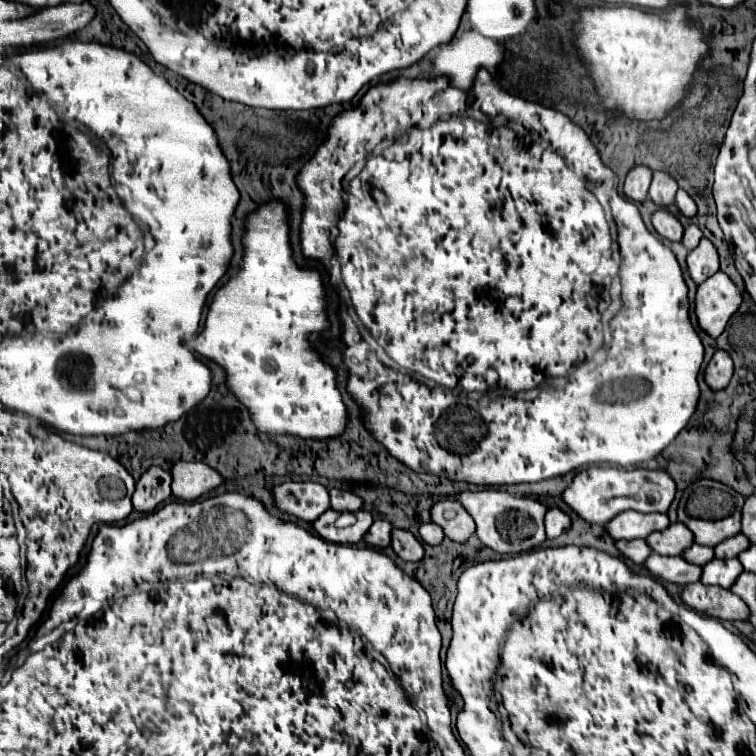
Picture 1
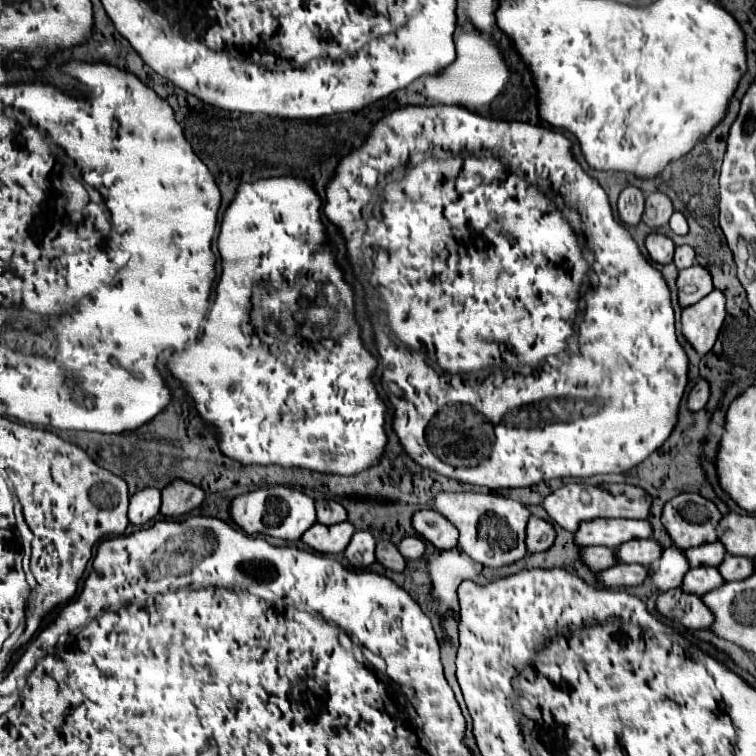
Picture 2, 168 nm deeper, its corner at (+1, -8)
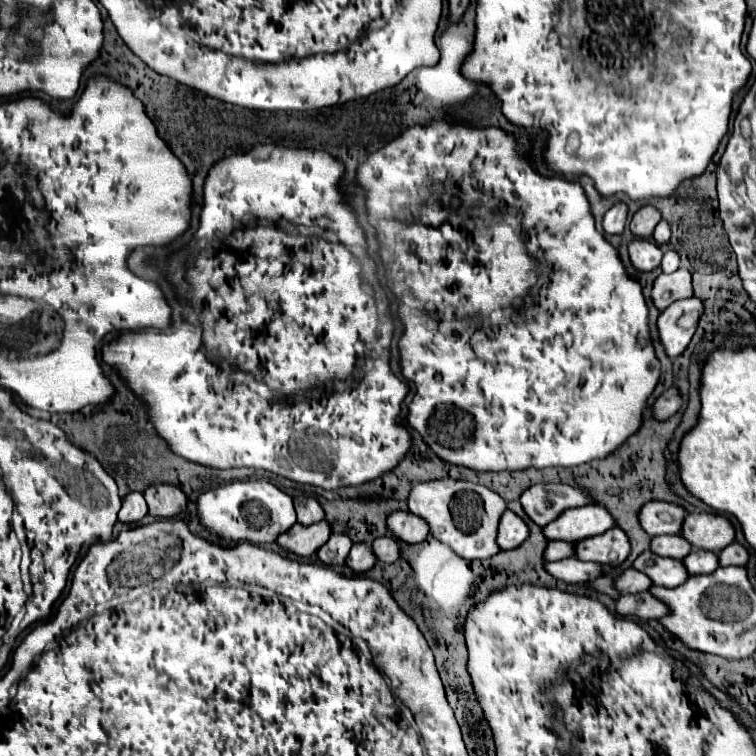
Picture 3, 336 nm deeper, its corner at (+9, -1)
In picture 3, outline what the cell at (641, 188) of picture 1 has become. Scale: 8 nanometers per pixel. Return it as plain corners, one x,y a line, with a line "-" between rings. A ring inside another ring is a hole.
616,202
604,216
604,230
608,234
620,234
628,220
628,206
624,202

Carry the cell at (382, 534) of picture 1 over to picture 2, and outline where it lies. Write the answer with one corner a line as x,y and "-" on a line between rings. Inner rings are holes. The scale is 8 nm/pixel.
358,531
352,535
348,547
344,549
344,557
354,565
354,567
368,567
374,563
374,547
376,539
372,537
370,531

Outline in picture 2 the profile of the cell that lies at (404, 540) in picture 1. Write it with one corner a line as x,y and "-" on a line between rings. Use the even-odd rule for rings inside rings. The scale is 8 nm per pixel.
390,541
376,543
376,561
390,571
404,571
404,567
406,567
404,557
398,553
396,545

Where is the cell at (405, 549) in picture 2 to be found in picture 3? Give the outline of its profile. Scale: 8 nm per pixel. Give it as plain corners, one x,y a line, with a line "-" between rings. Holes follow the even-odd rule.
382,536
382,538
374,540
372,546
374,546
374,552
376,552
376,556
378,556
380,562
394,564
400,558
400,544
392,536

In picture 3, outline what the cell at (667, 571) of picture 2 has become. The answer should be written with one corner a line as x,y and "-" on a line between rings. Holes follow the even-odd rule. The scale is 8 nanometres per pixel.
628,568
620,574
620,578
616,580
616,590
618,592
630,592
630,594
638,594
638,592
646,592
652,588
652,580
642,574
636,568

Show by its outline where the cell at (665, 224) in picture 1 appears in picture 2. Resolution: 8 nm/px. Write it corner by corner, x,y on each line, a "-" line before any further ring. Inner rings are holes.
652,233
646,237
646,249
648,249
648,255
654,263
660,263
660,265
668,265
672,263
672,255
674,255
674,243
660,235
660,233

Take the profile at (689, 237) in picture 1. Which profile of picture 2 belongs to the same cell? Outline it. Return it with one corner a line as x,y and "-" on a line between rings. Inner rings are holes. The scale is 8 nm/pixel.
680,245
680,247
676,247
674,265
676,265
678,269
692,267
692,265
694,265
694,249
692,249
690,245

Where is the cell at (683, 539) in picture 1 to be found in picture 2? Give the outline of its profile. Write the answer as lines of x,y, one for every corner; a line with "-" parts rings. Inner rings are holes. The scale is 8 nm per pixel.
632,539
630,543
622,543
622,547
614,549
618,563
638,563
642,567
658,561
660,555
662,549
654,539

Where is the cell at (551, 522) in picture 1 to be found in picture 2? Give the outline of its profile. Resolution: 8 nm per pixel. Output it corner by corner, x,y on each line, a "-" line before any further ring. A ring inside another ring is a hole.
530,517
530,523
526,527
526,549
528,553
538,553
538,551
546,551
546,547
550,547
556,539
554,527
538,517

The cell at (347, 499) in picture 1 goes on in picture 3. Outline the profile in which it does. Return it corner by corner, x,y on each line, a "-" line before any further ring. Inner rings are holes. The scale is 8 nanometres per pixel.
298,496
294,500
294,506
296,506
296,512
298,512
298,522
304,524
304,526
324,520
324,510
318,504
318,500
312,498
312,496

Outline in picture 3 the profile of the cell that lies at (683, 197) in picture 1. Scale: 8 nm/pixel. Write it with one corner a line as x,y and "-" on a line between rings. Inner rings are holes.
662,220
662,222
656,226
656,230
654,230
654,240
656,240
658,244
662,244
662,242
668,242
668,240
670,240
670,234
672,234
672,230
670,230
670,224
668,224
666,220

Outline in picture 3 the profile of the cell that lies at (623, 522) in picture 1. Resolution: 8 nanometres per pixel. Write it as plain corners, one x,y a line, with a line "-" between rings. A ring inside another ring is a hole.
580,506
562,512
554,522
544,526
544,532
550,540
580,542
612,528
616,528
616,522
604,506

